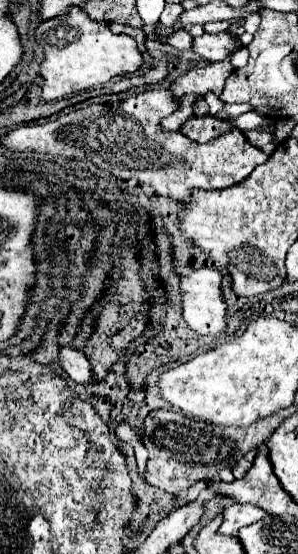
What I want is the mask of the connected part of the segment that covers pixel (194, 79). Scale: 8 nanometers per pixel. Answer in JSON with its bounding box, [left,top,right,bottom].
[170,58,234,98]

